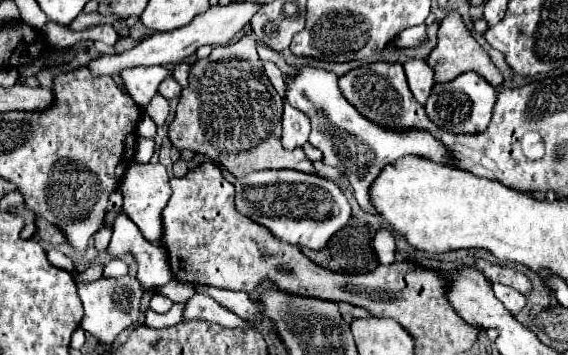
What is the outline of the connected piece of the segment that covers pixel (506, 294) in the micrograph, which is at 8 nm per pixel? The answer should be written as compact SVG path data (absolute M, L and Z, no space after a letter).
M492 283L492 289L494 289L494 295L504 303L504 307L516 315L518 311L522 311L522 307L526 305L526 299L522 293L518 293L516 289L508 287L508 285L502 285L502 283Z

